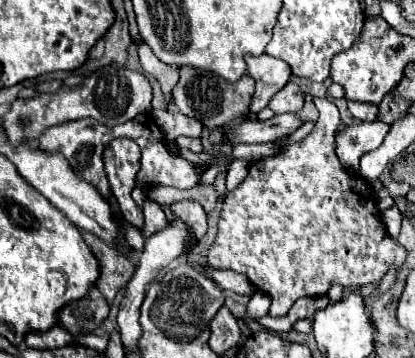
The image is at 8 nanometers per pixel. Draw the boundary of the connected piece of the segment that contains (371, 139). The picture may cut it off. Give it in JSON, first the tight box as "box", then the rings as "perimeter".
{"box":[335,120,391,172],"perimeter":[[[375,120],[375,122],[361,122],[353,128],[339,130],[339,136],[335,138],[337,140],[337,156],[341,156],[343,164],[347,168],[353,168],[353,172],[355,172],[357,166],[353,166],[353,164],[359,162],[361,154],[379,148],[385,134],[389,132],[389,128],[391,128],[389,124]]]}

